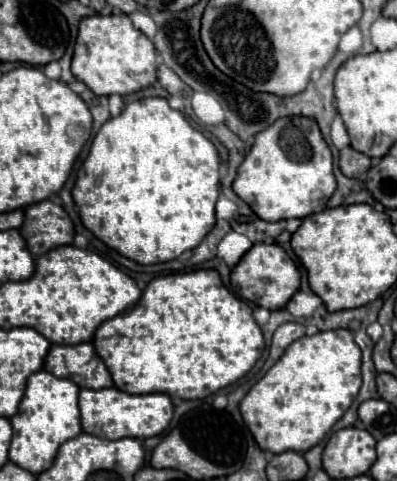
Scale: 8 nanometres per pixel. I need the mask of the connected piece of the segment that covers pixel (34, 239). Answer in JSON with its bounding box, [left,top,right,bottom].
[19,200,75,256]

